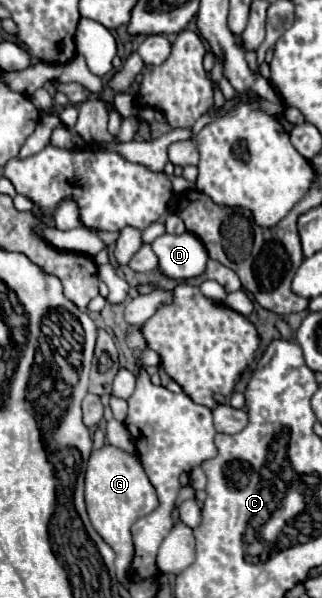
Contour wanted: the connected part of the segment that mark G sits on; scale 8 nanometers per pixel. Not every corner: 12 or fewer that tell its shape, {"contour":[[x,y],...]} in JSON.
{"contour":[[111,444],[93,450],[85,504],[117,554],[133,558],[129,530],[157,494],[139,458]]}

